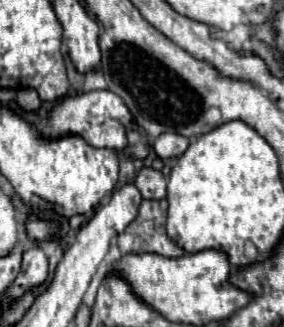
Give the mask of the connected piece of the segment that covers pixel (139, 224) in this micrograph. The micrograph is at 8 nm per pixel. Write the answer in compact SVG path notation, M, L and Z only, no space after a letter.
M143 199L137 217L117 235L121 255L129 253L157 253L165 257L181 257L185 251L175 245L165 233L167 201Z

